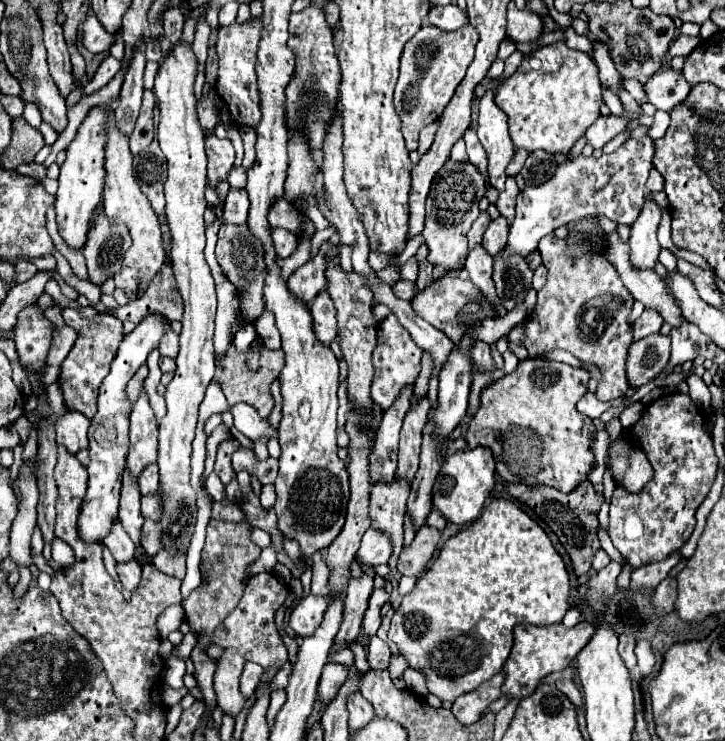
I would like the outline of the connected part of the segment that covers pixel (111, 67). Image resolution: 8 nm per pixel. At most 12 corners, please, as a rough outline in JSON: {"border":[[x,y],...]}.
{"border":[[114,56],[100,64],[96,76],[86,84],[86,94],[104,88],[120,70]]}

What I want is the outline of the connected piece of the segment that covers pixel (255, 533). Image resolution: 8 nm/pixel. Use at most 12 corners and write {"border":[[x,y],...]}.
{"border":[[253,528],[251,540],[261,549],[271,544],[270,535]]}

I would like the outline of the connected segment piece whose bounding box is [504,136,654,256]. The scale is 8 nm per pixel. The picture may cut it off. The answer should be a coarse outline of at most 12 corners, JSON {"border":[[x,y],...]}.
{"border":[[654,140],[566,158],[518,194],[504,256],[584,216],[632,224]]}

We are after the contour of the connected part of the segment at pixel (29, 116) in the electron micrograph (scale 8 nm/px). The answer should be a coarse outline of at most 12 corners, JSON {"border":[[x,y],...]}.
{"border":[[26,104],[22,118],[38,128],[42,124],[40,112],[34,104]]}

